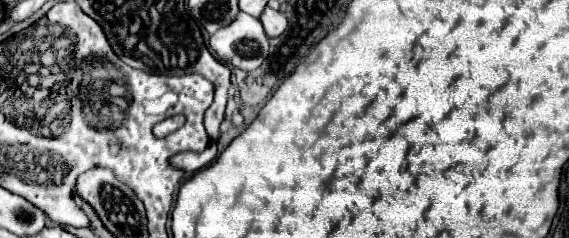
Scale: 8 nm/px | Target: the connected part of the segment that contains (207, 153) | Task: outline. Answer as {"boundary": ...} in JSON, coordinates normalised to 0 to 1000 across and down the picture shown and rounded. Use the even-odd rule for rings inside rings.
{"boundary":[[[371,597],[369,609],[353,643],[343,643],[337,634],[316,639],[301,655],[301,697],[304,706],[315,706],[329,731],[339,731],[346,714],[353,714],[357,697],[371,689],[371,681],[381,660],[380,601]]]}

